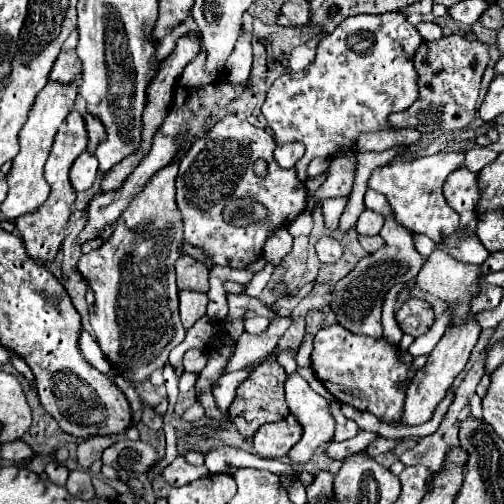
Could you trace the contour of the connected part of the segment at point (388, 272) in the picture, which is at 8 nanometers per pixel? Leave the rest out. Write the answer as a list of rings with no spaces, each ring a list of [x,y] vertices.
[[[398,230],[398,234],[392,232],[382,248],[364,256],[356,264],[356,268],[350,274],[346,274],[342,280],[338,280],[336,286],[332,288],[330,310],[336,314],[338,324],[356,334],[382,338],[380,316],[382,316],[382,302],[384,302],[386,292],[394,284],[412,282],[418,276],[422,266],[424,266],[424,258],[416,252],[416,248],[412,244],[412,234],[408,230],[404,230],[404,238],[402,238],[402,230]]]

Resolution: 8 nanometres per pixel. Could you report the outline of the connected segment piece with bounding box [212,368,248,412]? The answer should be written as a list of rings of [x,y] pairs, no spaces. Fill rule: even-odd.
[[[242,368],[242,370],[236,370],[236,372],[230,372],[230,374],[222,374],[220,380],[212,386],[212,394],[216,398],[216,406],[226,412],[234,400],[234,390],[236,390],[236,384],[240,384],[240,380],[244,380],[244,372],[248,372],[248,368]]]

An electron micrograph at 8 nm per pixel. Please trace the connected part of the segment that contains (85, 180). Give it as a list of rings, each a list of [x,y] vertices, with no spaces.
[[[84,151],[75,161],[70,170],[70,182],[76,192],[88,190],[98,174],[98,160],[96,156]]]

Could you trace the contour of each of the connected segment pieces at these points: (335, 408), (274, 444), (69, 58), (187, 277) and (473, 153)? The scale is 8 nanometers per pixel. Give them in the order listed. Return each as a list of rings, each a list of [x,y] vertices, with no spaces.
[[[332,402],[330,408],[332,408],[332,414],[336,416],[336,436],[334,436],[334,442],[344,442],[344,440],[348,440],[348,438],[354,438],[354,436],[360,432],[358,424],[356,424],[354,420],[346,418],[346,416],[340,412],[340,406],[338,406],[336,402]]]
[[[288,414],[282,422],[264,424],[252,438],[254,454],[260,458],[282,458],[296,444],[296,440],[300,440],[300,432],[302,428],[292,414]]]
[[[74,30],[68,40],[62,44],[60,56],[52,68],[52,76],[50,80],[80,80],[80,58],[76,58],[76,40],[78,40],[78,32]]]
[[[184,256],[176,260],[176,284],[178,290],[192,290],[192,292],[208,292],[208,274],[204,264]]]
[[[474,146],[472,150],[466,152],[466,162],[464,166],[472,172],[480,172],[484,166],[488,166],[488,162],[492,162],[498,154],[490,148],[484,148],[484,146]]]

